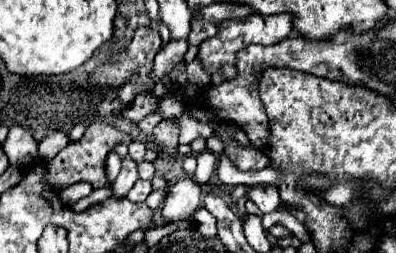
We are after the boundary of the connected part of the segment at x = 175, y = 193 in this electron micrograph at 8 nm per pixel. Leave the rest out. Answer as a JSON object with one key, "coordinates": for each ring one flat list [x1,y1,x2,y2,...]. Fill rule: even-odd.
{"coordinates":[[191,177,179,179,175,185,169,187,169,195,163,201,163,215,165,223,181,221,181,219,191,219,193,213,201,205,201,185,193,181]]}

